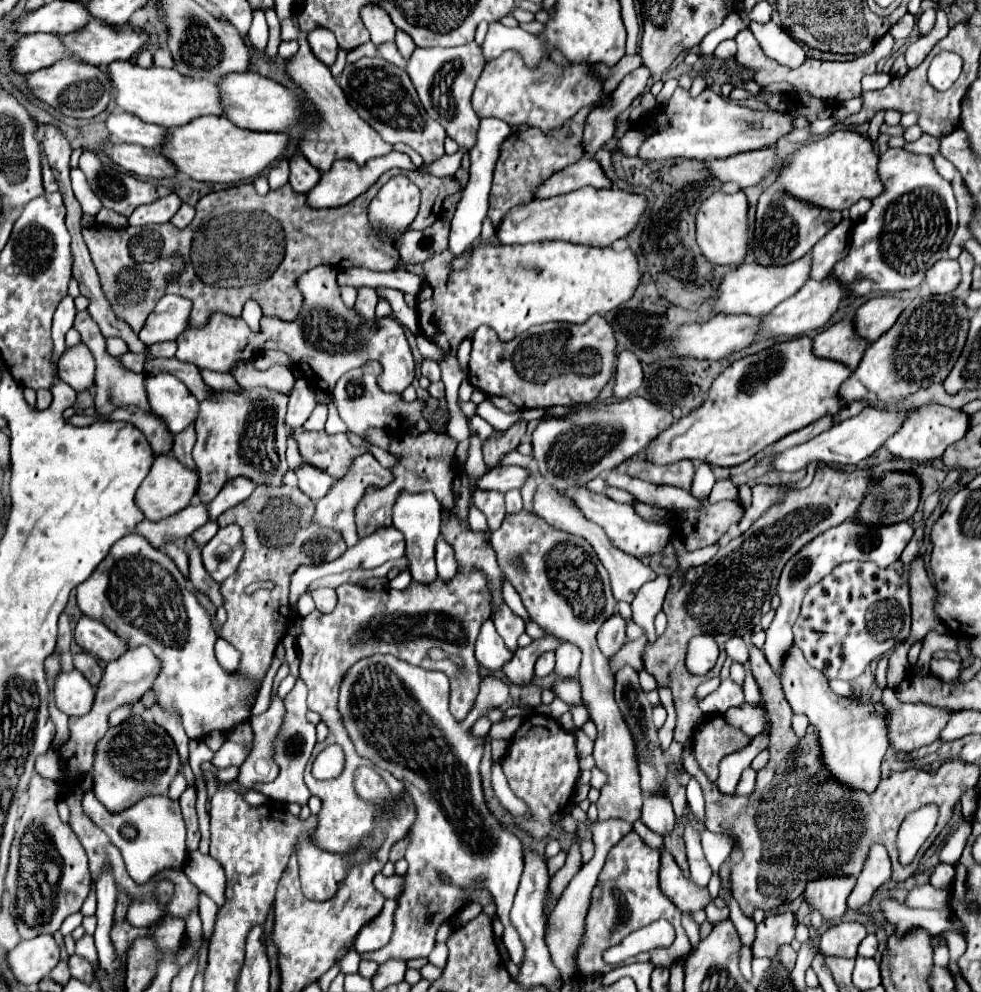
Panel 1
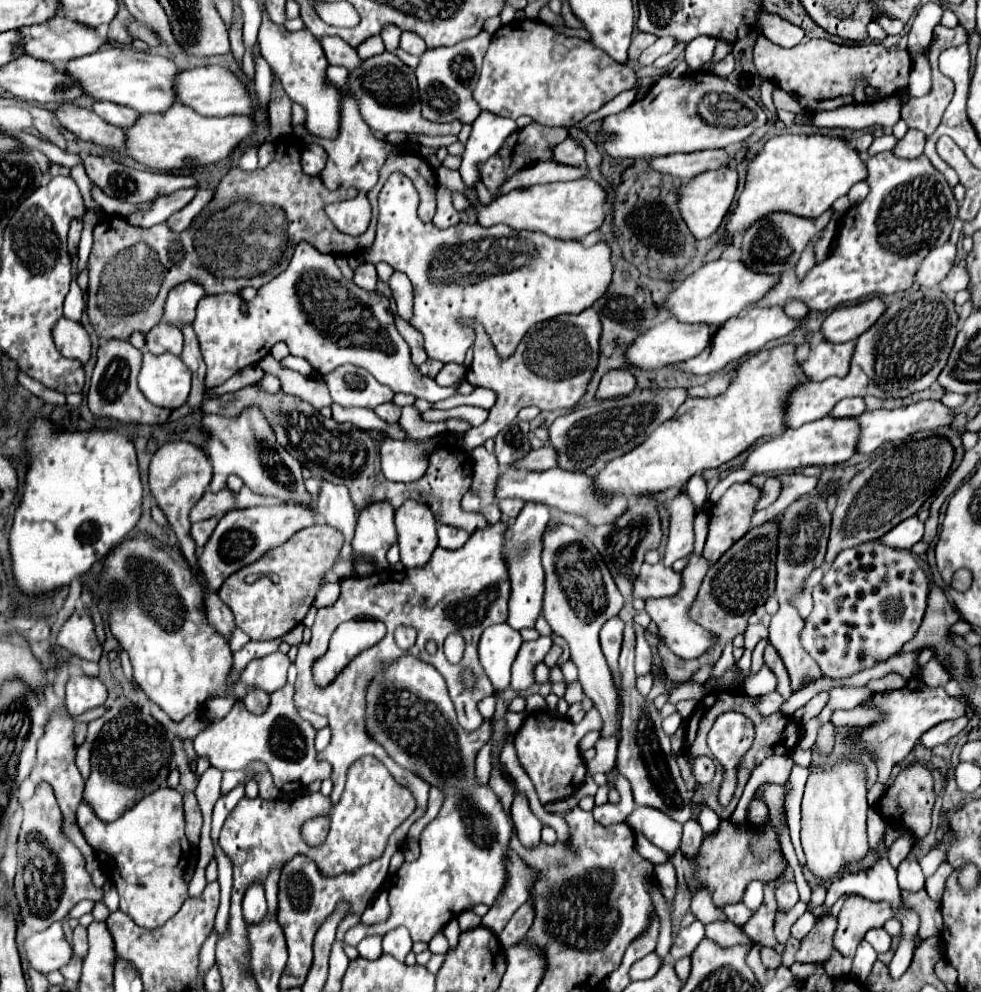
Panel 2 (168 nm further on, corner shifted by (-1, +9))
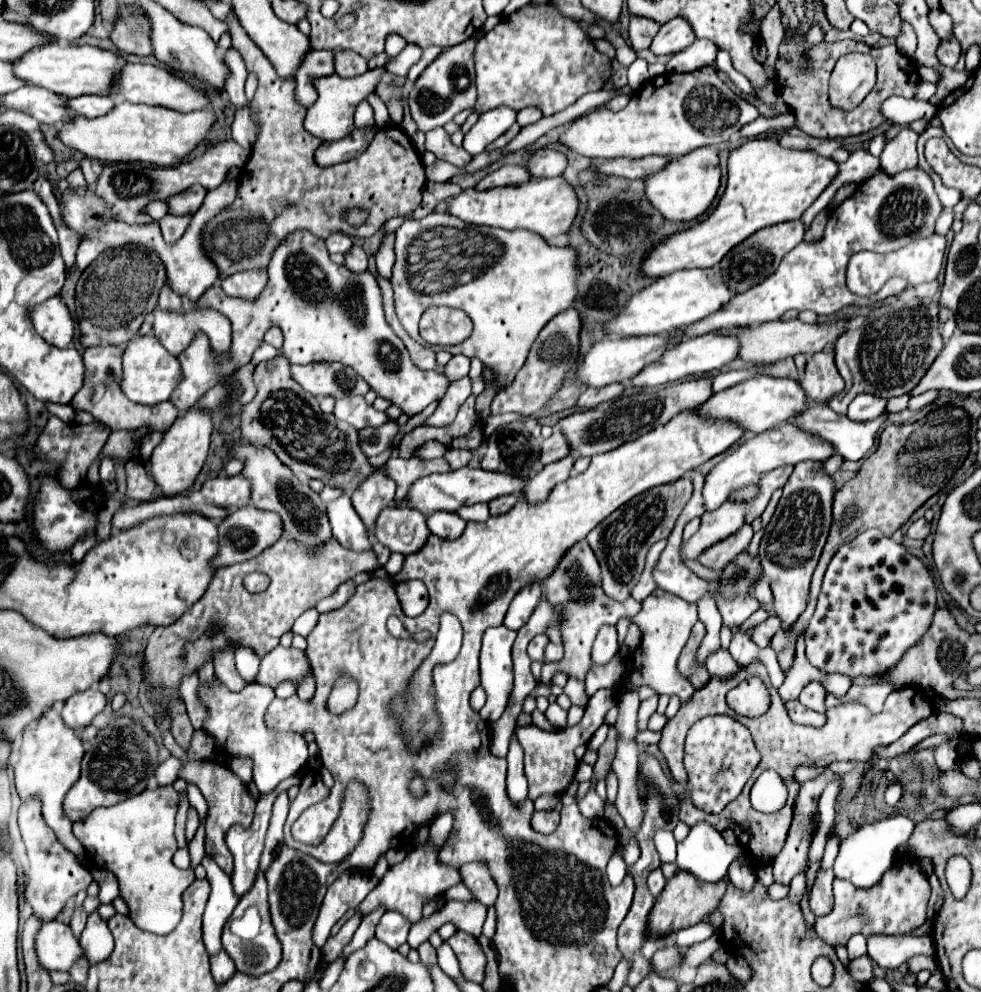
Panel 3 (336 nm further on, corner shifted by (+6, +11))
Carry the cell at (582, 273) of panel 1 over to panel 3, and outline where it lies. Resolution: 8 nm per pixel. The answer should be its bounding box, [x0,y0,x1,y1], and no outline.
[392,212,580,420]

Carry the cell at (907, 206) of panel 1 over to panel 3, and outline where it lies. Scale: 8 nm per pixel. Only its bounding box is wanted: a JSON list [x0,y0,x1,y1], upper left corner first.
[686,168,942,336]

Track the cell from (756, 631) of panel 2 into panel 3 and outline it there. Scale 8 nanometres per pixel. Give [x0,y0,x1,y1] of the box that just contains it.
[750,616,780,646]

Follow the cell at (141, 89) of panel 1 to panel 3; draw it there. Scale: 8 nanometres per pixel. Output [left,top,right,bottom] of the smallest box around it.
[14,44,126,98]

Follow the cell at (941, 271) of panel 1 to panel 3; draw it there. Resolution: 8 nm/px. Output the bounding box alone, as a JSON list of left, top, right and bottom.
[848,234,946,296]

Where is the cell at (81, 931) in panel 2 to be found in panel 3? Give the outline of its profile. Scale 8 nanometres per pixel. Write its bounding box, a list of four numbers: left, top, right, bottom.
[70,908,86,938]

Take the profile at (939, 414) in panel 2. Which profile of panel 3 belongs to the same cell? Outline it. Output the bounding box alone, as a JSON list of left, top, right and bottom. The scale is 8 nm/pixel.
[794,404,888,460]

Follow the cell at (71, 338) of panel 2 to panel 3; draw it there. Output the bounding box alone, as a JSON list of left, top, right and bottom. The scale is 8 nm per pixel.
[30,296,74,348]

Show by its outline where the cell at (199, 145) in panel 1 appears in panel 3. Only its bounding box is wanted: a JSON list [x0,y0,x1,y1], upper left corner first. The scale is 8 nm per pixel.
[58,102,216,166]

